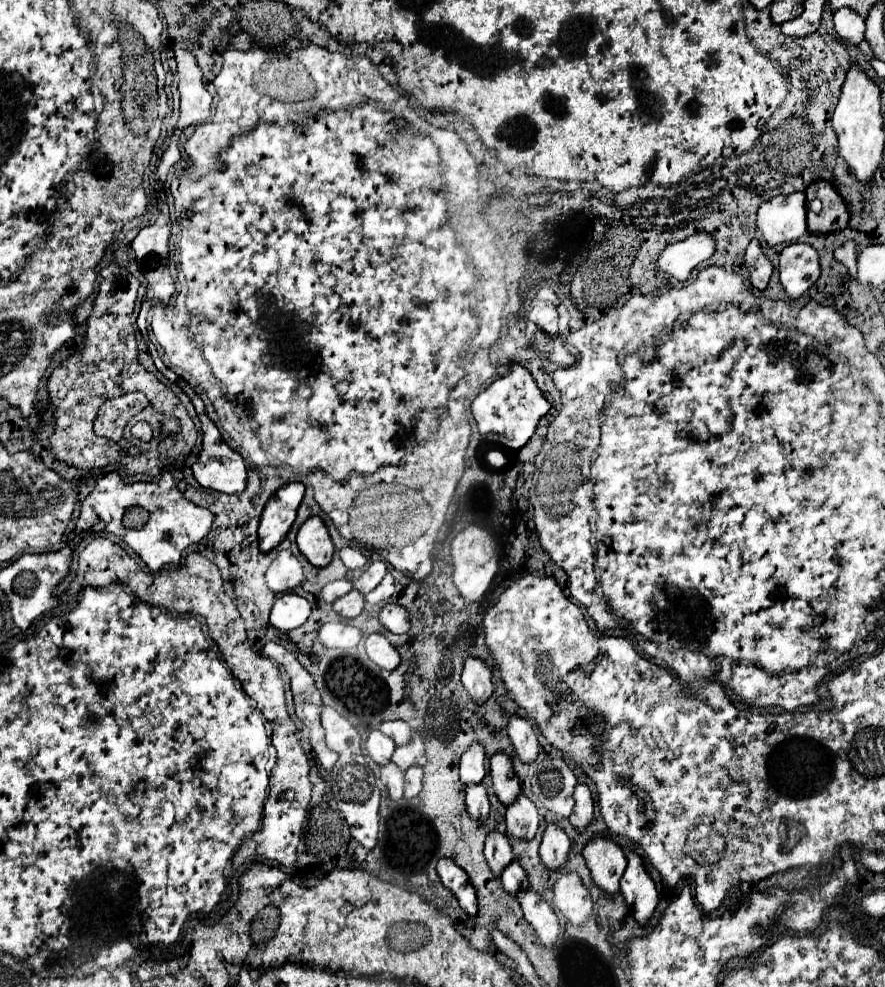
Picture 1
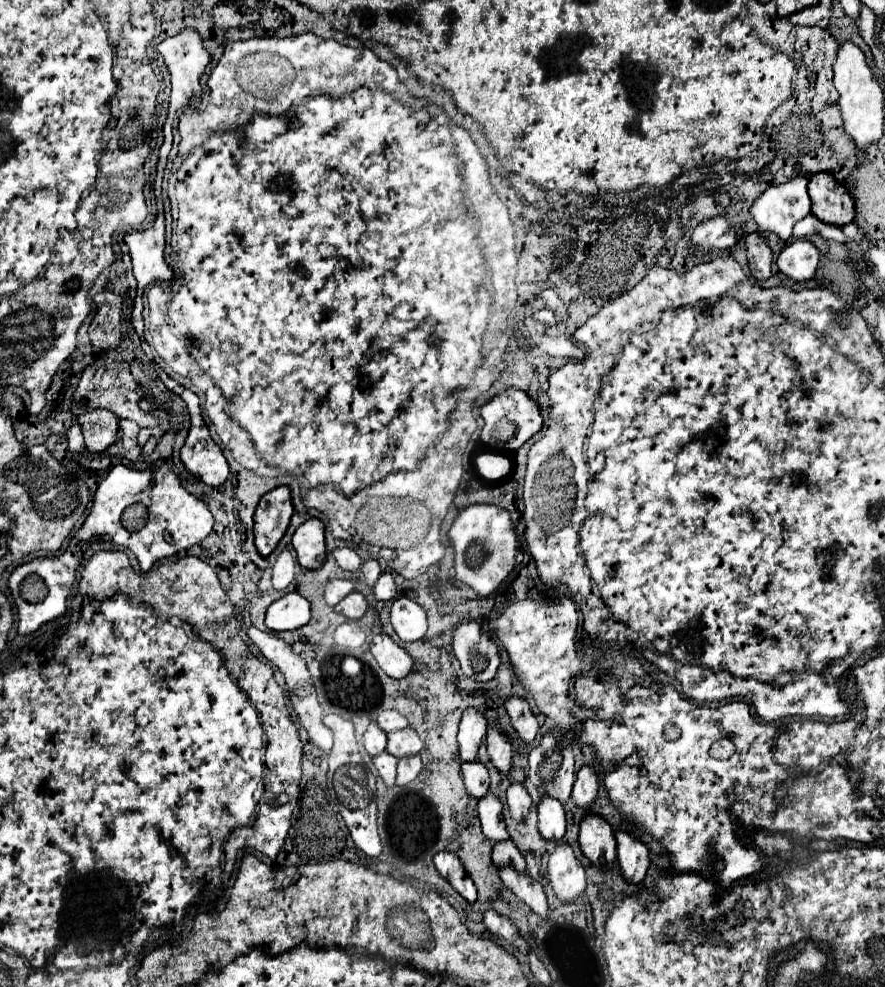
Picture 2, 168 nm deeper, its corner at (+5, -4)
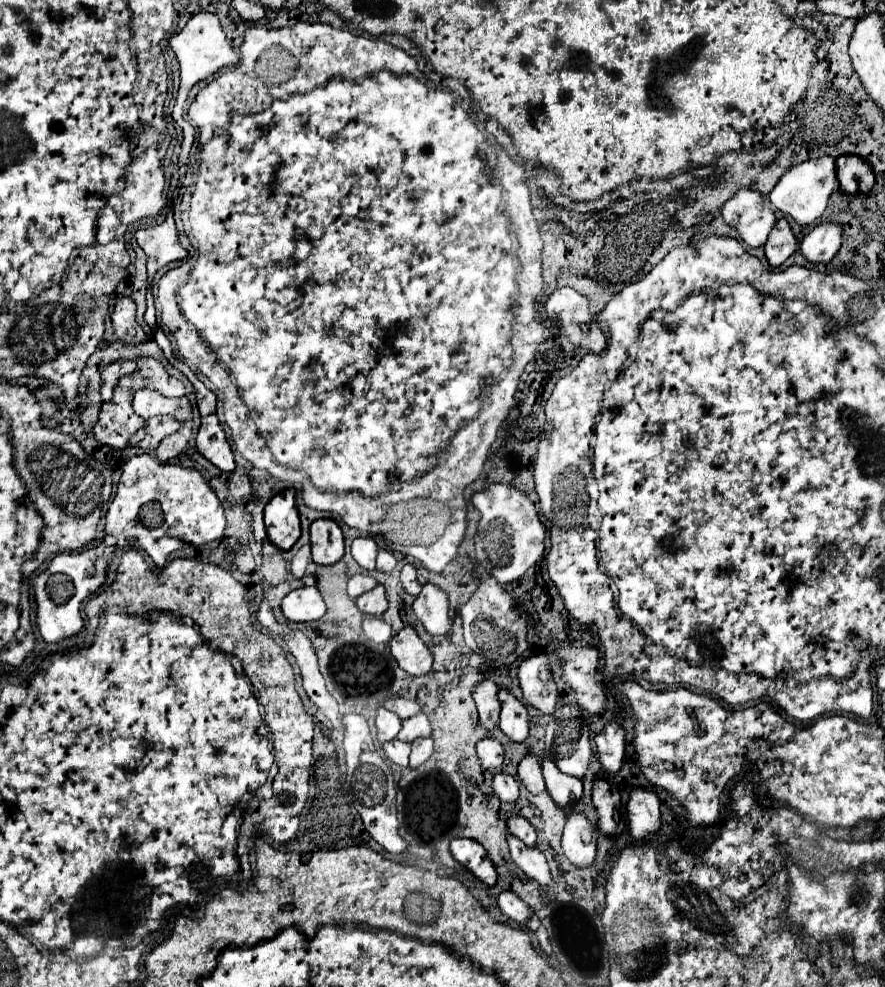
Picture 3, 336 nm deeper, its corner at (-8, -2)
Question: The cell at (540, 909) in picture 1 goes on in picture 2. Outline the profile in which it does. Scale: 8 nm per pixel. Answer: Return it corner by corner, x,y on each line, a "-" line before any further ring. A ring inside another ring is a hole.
507,865
507,867
499,867
499,877
501,881
523,901
527,903
537,915
547,917
549,915
549,907
547,907
547,895
541,887
541,883
537,883
535,879
531,879
531,875
517,871
515,867

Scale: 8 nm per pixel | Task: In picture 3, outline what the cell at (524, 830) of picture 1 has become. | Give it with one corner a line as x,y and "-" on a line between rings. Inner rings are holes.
526,755
520,761
518,779
528,789
528,793
532,793
532,795
538,795
538,793
542,793
546,789
542,769
540,769
540,761
534,755

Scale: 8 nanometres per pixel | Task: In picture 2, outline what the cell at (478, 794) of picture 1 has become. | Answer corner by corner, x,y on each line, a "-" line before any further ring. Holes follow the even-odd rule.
463,761
461,771
463,771
467,791
475,799
481,799
489,791
489,771
487,771
487,767
481,761

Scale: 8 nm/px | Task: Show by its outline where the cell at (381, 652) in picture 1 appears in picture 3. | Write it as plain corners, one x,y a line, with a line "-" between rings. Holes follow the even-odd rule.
404,627
398,631
392,641
392,655
398,661
398,665
410,673
410,675
426,675
432,667
432,653
430,649
418,639
416,631
412,627

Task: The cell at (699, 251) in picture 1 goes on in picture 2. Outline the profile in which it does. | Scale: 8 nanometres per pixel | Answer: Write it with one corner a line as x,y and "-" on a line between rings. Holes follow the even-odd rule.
725,215
711,217
697,225
693,231
693,247
691,251
711,251
711,249
729,249
737,243
735,227
727,221

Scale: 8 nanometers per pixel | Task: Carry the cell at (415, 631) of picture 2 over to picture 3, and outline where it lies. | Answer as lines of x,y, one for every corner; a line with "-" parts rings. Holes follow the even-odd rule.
424,585
420,595
414,599
414,615
424,625
430,635
444,635
450,631
450,615
448,615
448,597
442,589
434,585

